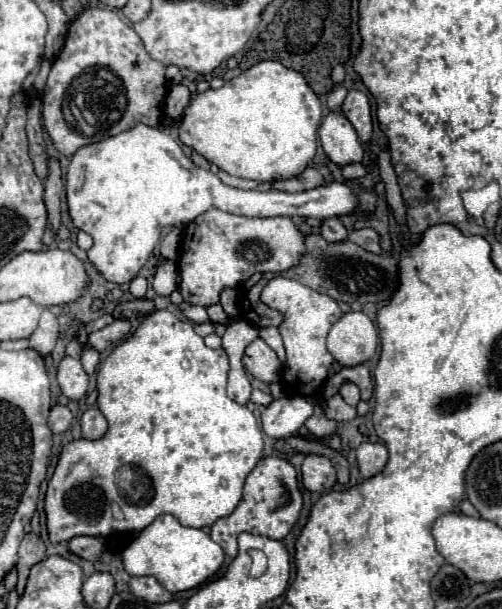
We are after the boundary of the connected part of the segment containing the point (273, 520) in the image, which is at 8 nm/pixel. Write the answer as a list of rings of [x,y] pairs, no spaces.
[[[279,456],[261,458],[245,480],[239,506],[233,510],[233,514],[229,514],[227,518],[219,518],[211,526],[211,538],[219,546],[223,546],[225,554],[231,558],[235,558],[237,554],[237,536],[241,532],[283,540],[297,524],[303,508],[303,496],[297,484],[297,470],[289,460],[283,460]]]

